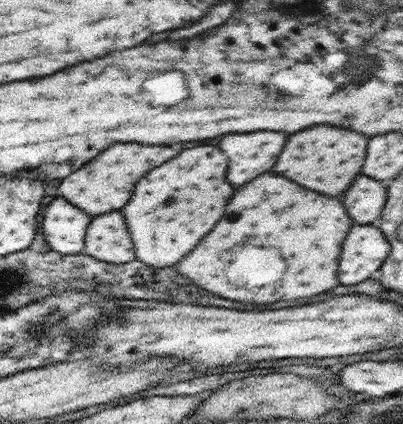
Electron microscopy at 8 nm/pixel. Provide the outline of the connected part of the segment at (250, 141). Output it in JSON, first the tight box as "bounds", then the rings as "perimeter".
{"bounds":[219,131,287,187],"perimeter":[[[275,131],[224,135],[219,147],[229,157],[229,183],[243,187],[257,175],[271,171],[283,151],[287,135]]]}

